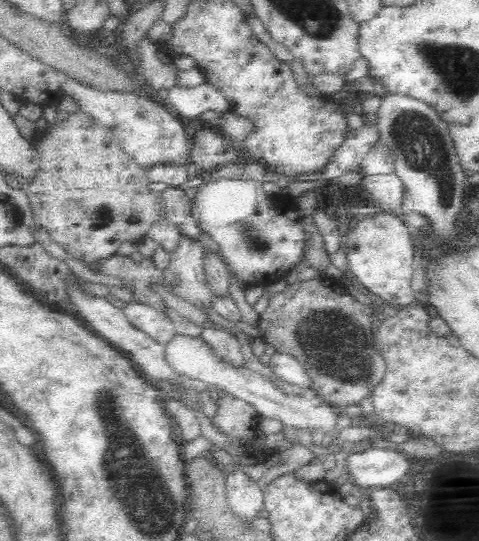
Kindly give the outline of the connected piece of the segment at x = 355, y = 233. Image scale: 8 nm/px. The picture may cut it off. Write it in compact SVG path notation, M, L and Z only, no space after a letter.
M378 211L360 217L348 233L348 243L343 246L347 255L348 273L355 278L357 285L371 296L388 301L392 307L404 307L415 301L416 291L412 289L412 277L416 251L412 232L396 211Z

